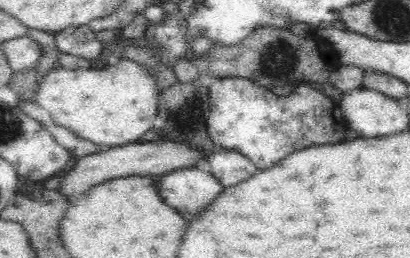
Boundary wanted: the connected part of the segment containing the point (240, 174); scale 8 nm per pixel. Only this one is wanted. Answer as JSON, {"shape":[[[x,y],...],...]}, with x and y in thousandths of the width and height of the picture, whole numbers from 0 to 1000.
{"shape":[[[539,574],[532,589],[502,605],[515,643],[512,671],[546,725],[573,721],[612,690],[629,651],[600,605],[576,581]]]}

